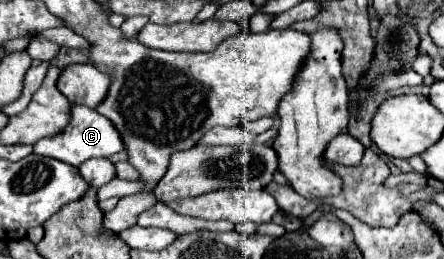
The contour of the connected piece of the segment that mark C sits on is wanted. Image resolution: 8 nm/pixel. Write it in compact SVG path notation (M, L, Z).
M76 103L70 107L70 123L58 135L44 137L44 139L40 139L34 145L34 153L36 155L46 155L46 157L64 161L64 163L74 165L74 167L78 167L80 163L84 163L86 159L92 159L92 157L108 157L108 155L118 153L122 149L124 149L124 143L120 141L120 135L112 127L112 123L106 117L98 115L94 109L80 107Z

